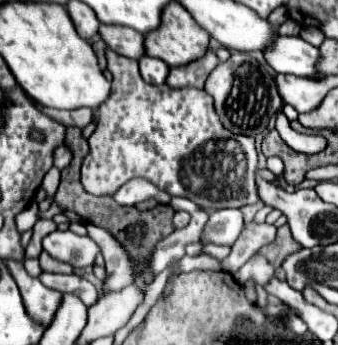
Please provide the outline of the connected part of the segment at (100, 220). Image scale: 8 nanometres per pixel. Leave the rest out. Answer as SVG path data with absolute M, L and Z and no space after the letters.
M67 127L67 131L65 131L65 147L71 147L73 149L73 161L61 171L61 185L59 185L59 189L55 193L55 201L61 207L67 207L67 209L83 215L85 221L107 229L125 247L127 255L131 257L131 261L135 265L135 285L145 293L147 291L147 285L153 281L151 271L149 271L149 257L153 253L155 243L175 231L175 227L173 227L173 213L175 211L169 205L157 205L151 211L137 211L135 207L119 205L113 197L95 197L95 195L89 195L81 187L81 183L79 183L81 161L83 161L83 157L89 151L87 139L81 135L81 129L79 127Z

